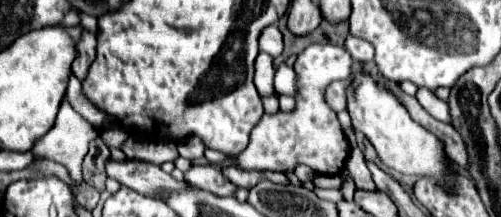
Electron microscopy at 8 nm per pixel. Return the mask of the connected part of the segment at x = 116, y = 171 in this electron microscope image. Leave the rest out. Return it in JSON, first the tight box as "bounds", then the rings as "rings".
{"bounds":[106,160,186,196],"rings":[[[106,160],[106,174],[108,178],[118,180],[122,186],[132,188],[138,194],[154,196],[162,188],[186,188],[186,182],[176,182],[170,174],[166,174],[160,166],[142,162],[142,160]]]}

